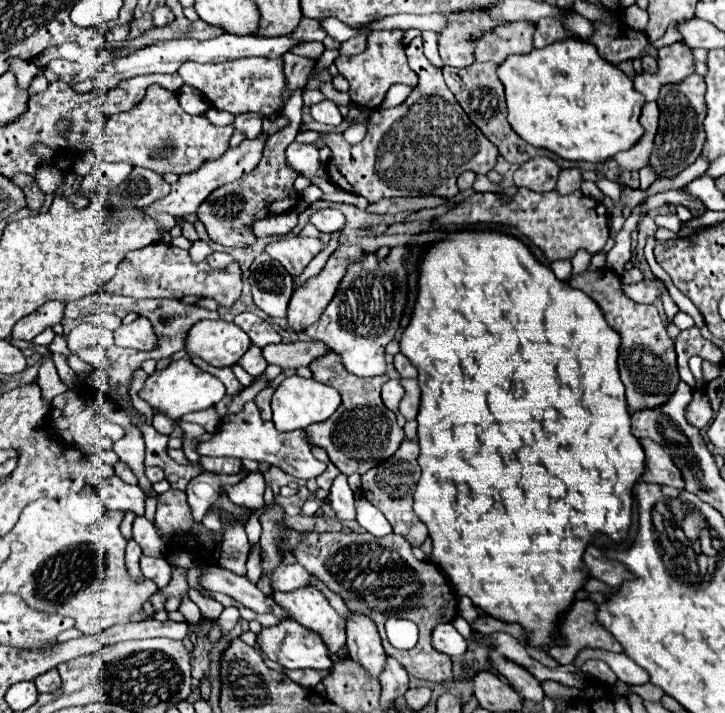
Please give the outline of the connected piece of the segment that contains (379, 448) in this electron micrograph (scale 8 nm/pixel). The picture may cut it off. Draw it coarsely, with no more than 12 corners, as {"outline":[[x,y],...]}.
{"outline":[[335,352],[309,364],[341,406],[309,442],[343,474],[397,452],[403,428],[381,402],[387,376],[359,378]]}

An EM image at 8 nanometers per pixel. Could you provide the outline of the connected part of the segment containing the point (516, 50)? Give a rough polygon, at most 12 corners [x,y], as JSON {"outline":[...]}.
{"outline":[[499,24],[473,40],[477,62],[501,64],[533,48],[535,24]]}

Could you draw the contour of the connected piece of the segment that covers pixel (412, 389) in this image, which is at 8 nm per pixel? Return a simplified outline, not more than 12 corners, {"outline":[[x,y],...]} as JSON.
{"outline":[[401,380],[405,396],[399,412],[413,420],[419,412],[417,380]]}

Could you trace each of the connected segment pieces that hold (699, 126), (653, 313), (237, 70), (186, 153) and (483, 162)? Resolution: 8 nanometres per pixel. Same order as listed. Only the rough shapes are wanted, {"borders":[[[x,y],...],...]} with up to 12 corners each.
{"borders":[[[705,82],[665,84],[649,162],[661,178],[703,148]],[[609,268],[569,284],[621,336],[629,410],[655,408],[677,386],[673,342],[657,308],[625,296]],[[283,60],[185,62],[213,108],[263,118],[283,110]],[[149,86],[105,122],[107,162],[187,174],[229,148],[233,128],[185,114]],[[407,46],[419,86],[331,148],[329,180],[379,202],[457,194],[499,150],[441,70]]]}

